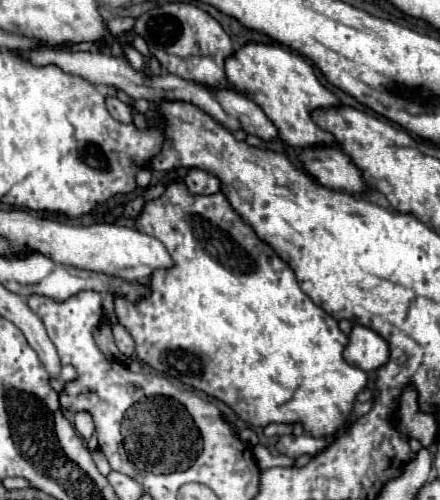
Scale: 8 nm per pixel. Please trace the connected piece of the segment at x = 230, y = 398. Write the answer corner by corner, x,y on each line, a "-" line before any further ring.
175,182
169,184
165,190
165,196
161,194
159,198
151,200
145,204
141,216
137,218
137,230
157,236
165,248
169,250
169,254
173,256
175,266
169,270
157,270
151,276
151,296
143,298
141,302
133,304
125,298
115,298
115,312
117,318
121,320
121,324
131,332
131,336
135,338
135,352
139,356
139,360
143,360
145,364
149,364
151,368
173,376
177,380
181,380
187,386
193,386
201,392
205,392
207,396
215,396
217,400
225,402
247,426
251,428
265,428
267,424
301,424
303,430
315,438
323,438
323,436
331,436
337,434
339,430
349,430
351,428
351,414
353,414
353,404
357,402
357,394
363,392
367,388
367,372
363,372
361,368
355,368
351,364
345,362
343,358
343,350
349,344
349,338
339,330
337,320
333,320
323,308
315,306
309,296
303,294
303,290
299,288
299,282
293,274
293,270
271,250
271,246
267,246
265,242
261,242
257,238
257,234
253,232
251,226
247,226
229,206
229,202
225,200
225,196
221,192
213,194
213,196
191,196
185,188
183,182

